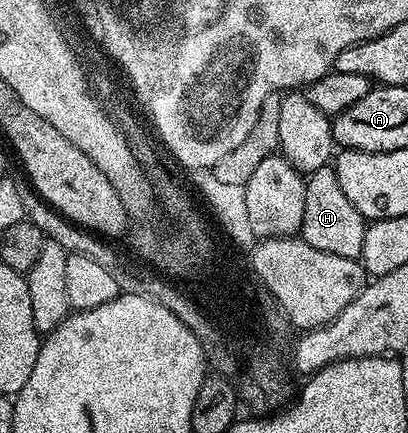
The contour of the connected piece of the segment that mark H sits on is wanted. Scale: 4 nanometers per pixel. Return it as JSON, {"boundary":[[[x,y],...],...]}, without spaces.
{"boundary":[[[323,165],[306,178],[305,187],[305,219],[301,236],[309,247],[317,247],[317,251],[325,251],[329,255],[345,255],[358,259],[361,255],[361,243],[365,243],[365,231],[368,222],[349,203],[345,191],[341,191],[341,183],[337,183],[337,175],[331,165]]]}

